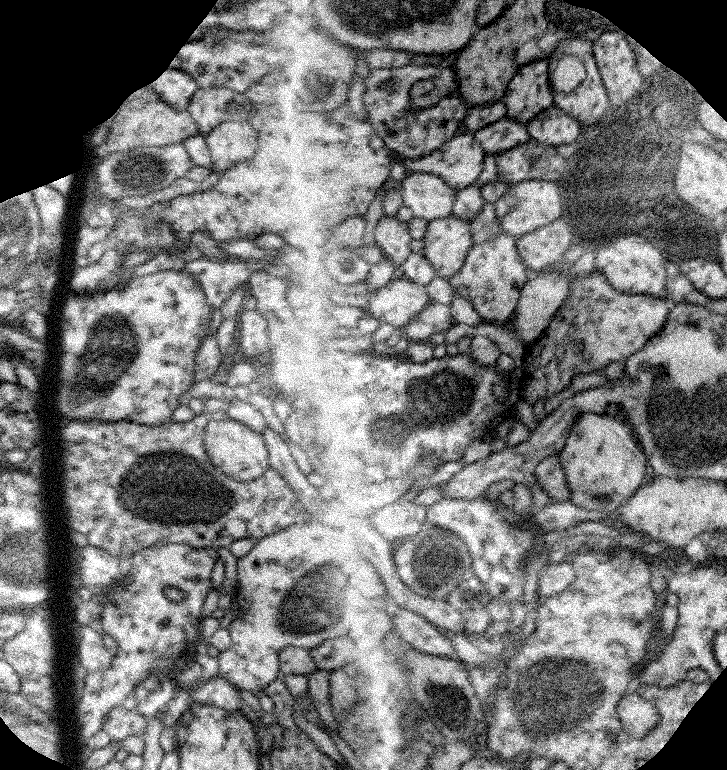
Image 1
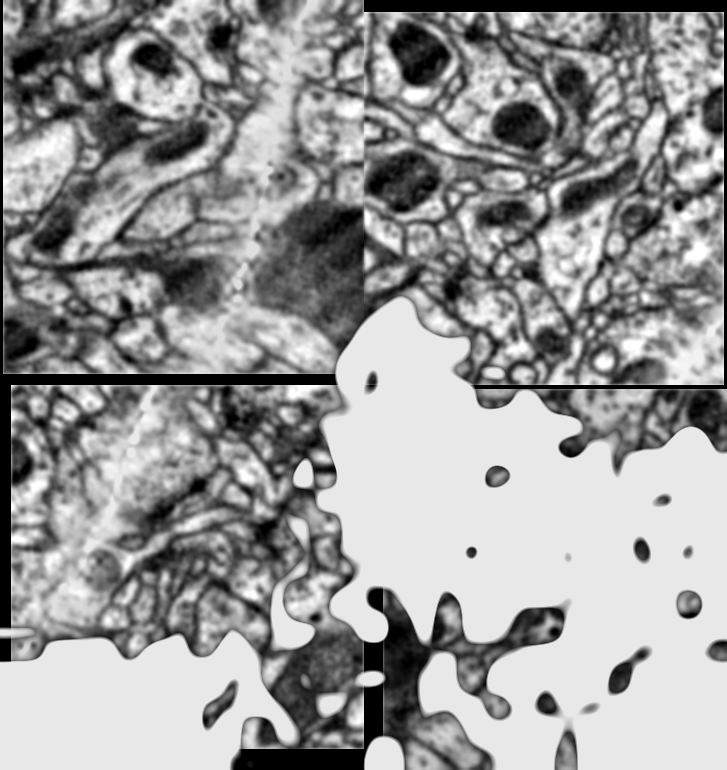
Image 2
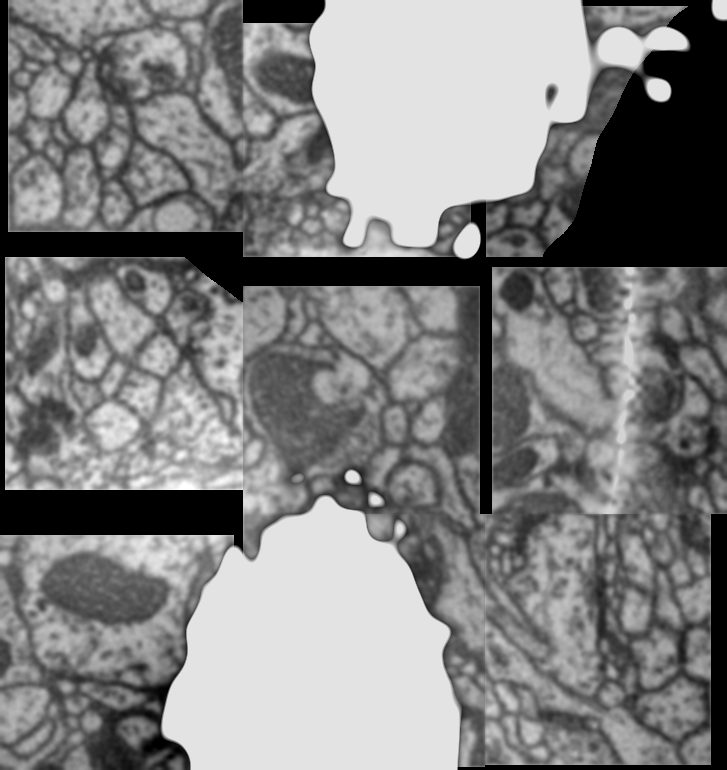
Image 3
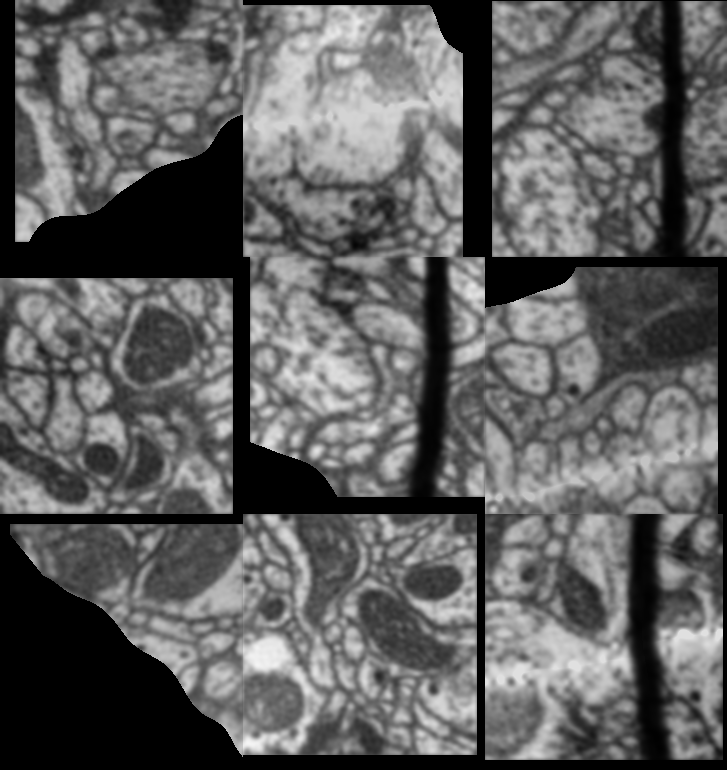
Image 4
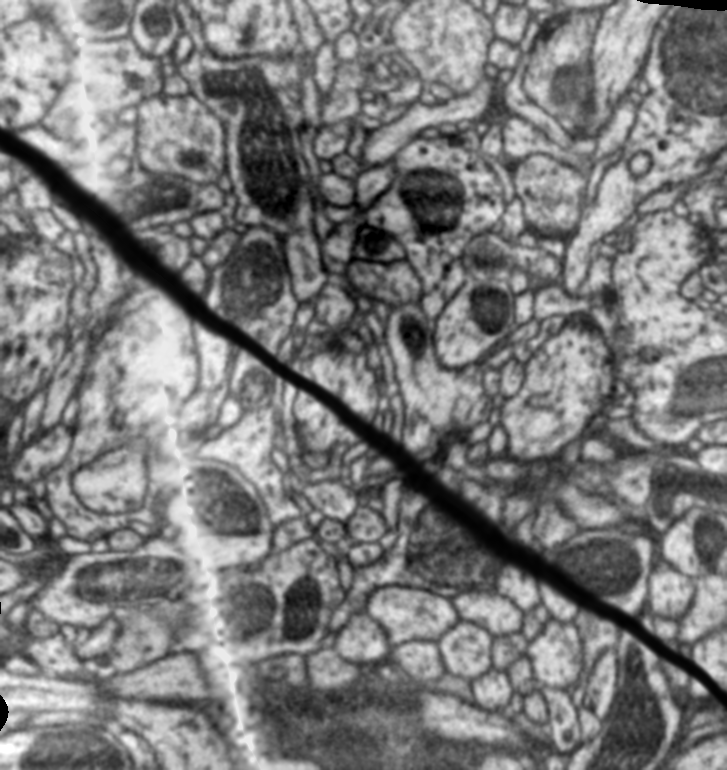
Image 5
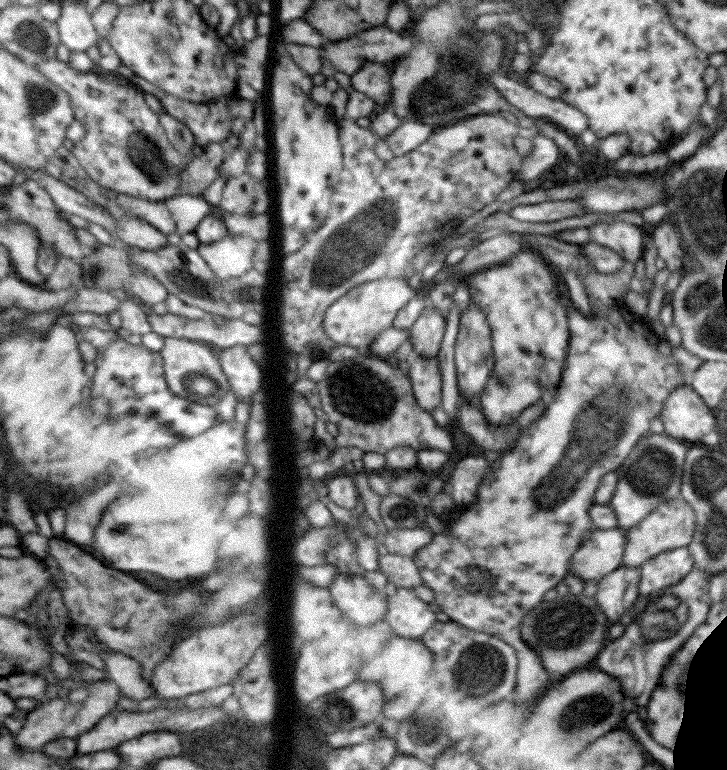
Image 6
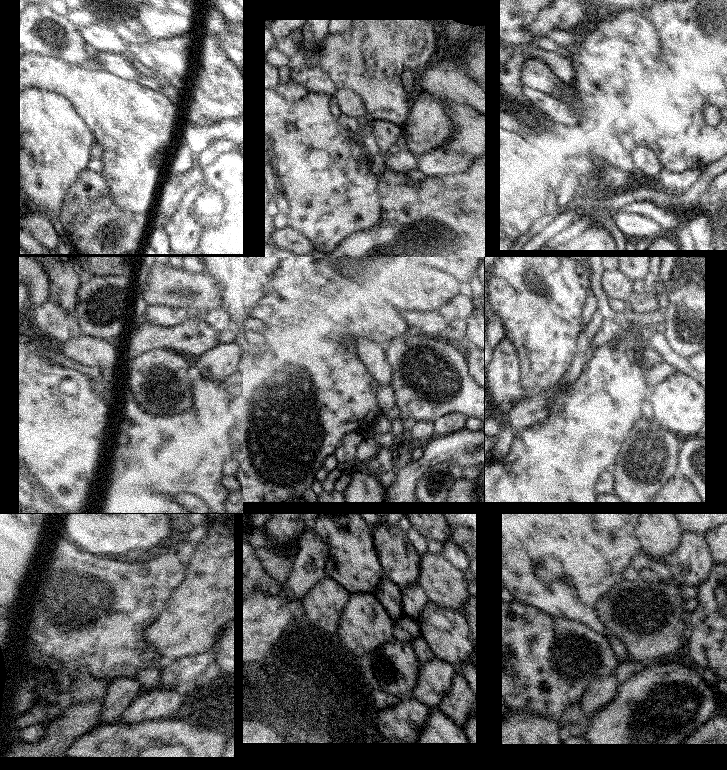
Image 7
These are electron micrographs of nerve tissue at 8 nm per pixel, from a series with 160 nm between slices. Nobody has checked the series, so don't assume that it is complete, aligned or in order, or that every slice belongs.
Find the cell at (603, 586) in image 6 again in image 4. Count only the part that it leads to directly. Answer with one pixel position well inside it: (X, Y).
(20, 350)

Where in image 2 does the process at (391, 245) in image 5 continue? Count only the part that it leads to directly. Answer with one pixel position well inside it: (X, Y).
(635, 214)

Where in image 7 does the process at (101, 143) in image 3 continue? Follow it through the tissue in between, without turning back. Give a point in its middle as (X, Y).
(435, 679)

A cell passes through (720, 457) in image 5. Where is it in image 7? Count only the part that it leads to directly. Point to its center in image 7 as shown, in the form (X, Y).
(679, 406)

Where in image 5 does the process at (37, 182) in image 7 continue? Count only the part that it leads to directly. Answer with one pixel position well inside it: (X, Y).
(123, 75)

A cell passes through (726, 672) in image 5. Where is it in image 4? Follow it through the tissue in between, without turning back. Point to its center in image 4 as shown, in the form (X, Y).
(31, 392)

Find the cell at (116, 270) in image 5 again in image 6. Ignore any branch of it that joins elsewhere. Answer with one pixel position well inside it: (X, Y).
(23, 240)

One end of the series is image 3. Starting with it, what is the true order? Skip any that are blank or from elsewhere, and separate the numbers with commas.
3, 1, 7, 6, 2, 4, 5

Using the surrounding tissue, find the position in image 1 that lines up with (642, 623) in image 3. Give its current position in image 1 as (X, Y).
(415, 315)

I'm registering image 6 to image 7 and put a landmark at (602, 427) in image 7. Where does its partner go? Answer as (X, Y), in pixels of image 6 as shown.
(600, 438)

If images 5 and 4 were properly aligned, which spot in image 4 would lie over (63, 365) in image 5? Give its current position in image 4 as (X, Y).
(397, 71)

